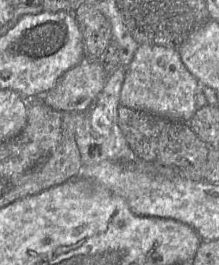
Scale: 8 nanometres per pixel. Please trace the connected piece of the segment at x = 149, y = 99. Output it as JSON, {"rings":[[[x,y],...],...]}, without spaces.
{"rings":[[[141,44],[133,60],[125,68],[119,103],[136,111],[170,120],[189,122],[196,112],[197,84],[198,80],[182,63],[178,48]]]}

